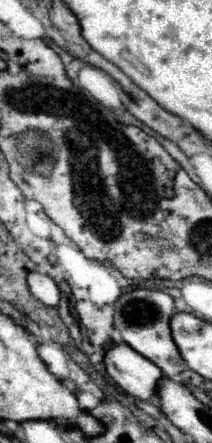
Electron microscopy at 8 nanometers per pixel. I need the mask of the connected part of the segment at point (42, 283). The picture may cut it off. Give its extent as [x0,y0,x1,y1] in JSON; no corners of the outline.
[28,271,60,307]

